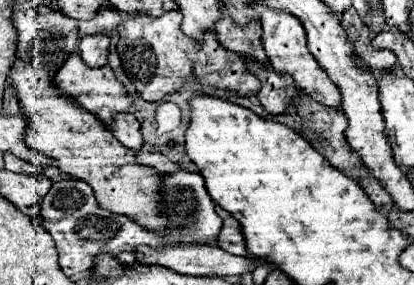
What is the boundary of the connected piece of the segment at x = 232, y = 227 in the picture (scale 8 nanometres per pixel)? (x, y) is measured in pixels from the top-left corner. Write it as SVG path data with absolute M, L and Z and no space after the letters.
M225 218L223 220L223 230L219 232L219 238L217 238L217 246L227 250L229 254L235 254L235 256L245 256L247 254L247 248L245 248L245 238L241 234L241 226L235 218Z

